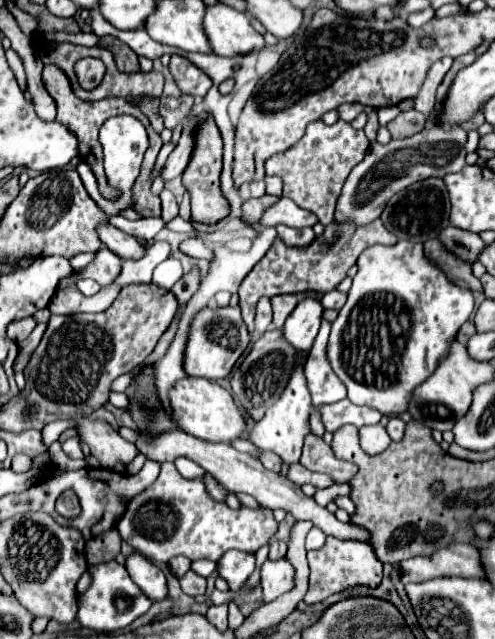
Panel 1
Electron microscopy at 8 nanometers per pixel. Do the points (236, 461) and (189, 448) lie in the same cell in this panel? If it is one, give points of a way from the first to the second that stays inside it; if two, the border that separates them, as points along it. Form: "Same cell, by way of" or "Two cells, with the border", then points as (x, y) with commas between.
Same cell, by way of (212, 457)

